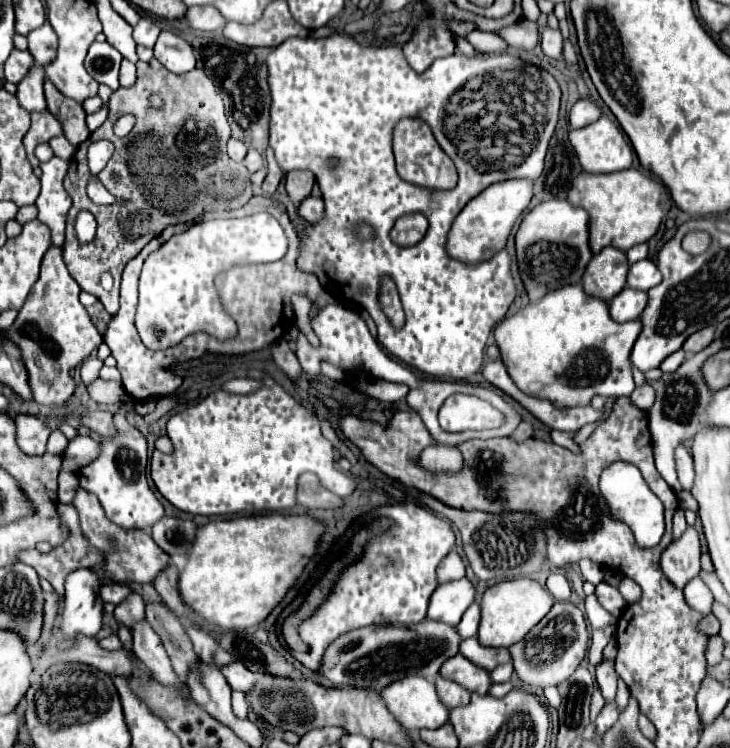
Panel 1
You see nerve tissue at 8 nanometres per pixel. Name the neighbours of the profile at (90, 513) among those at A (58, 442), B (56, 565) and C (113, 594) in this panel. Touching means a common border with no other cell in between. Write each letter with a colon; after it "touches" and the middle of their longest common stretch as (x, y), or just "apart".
A: apart
B: touches (85, 537)
C: touches (118, 582)

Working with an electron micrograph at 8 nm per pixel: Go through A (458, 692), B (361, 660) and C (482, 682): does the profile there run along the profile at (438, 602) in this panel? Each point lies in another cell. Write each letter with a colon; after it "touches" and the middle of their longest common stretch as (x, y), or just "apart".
A: apart
B: touches (449, 624)
C: apart

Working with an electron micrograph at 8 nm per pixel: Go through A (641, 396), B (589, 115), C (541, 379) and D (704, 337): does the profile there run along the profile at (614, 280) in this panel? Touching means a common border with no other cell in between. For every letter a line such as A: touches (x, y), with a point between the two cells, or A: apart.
A: apart
B: apart
C: touches (591, 295)
D: apart

